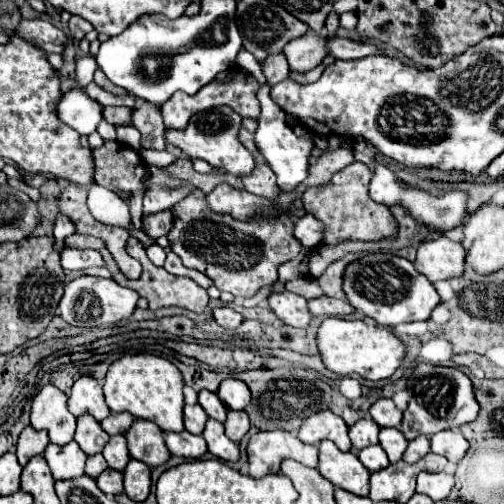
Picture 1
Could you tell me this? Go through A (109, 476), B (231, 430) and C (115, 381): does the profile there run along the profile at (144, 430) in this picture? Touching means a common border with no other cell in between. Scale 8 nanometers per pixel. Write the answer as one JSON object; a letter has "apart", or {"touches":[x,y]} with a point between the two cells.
{"A":"apart","B":"apart","C":{"touches":[151,421]}}

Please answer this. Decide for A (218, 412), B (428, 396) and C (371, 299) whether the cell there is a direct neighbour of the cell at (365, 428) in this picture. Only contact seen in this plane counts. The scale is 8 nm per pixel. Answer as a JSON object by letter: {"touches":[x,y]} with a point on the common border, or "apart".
{"A":"apart","B":"apart","C":"apart"}

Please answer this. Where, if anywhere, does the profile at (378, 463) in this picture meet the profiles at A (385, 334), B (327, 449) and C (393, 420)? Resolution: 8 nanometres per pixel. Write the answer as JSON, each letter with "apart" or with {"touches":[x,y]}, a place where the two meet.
{"A":"apart","B":{"touches":[362,463]},"C":"apart"}

